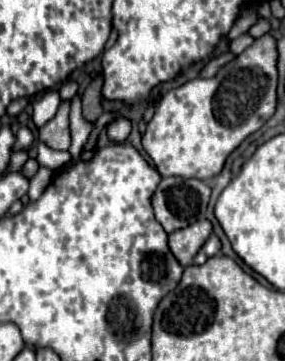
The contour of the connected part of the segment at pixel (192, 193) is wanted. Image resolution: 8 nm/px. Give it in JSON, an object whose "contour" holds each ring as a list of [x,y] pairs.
{"contour":[[[164,178],[154,192],[152,204],[154,214],[162,228],[170,234],[174,230],[186,228],[206,216],[206,204],[210,198],[210,188],[196,178]]]}

